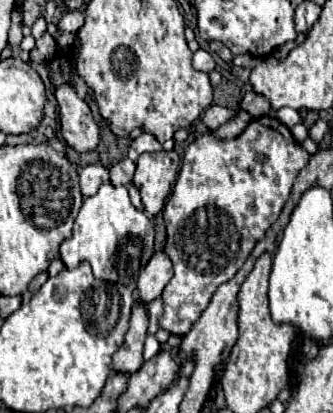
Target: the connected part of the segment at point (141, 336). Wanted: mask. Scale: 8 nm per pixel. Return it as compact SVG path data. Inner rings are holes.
M138 301L132 307L132 317L130 317L130 329L126 333L124 345L114 353L112 359L112 369L122 371L122 373L136 373L144 359L142 359L142 347L146 339L146 329L148 329L148 309L142 301Z

